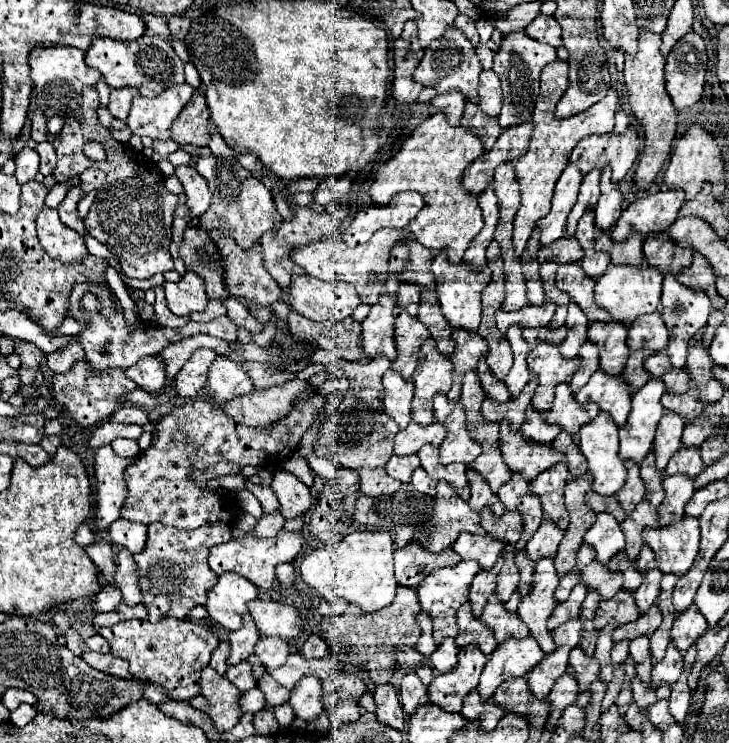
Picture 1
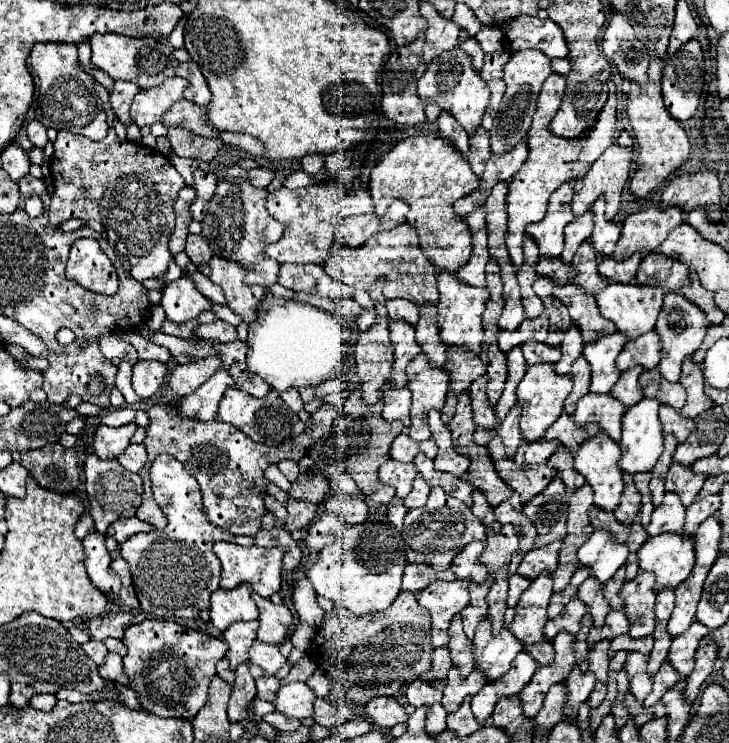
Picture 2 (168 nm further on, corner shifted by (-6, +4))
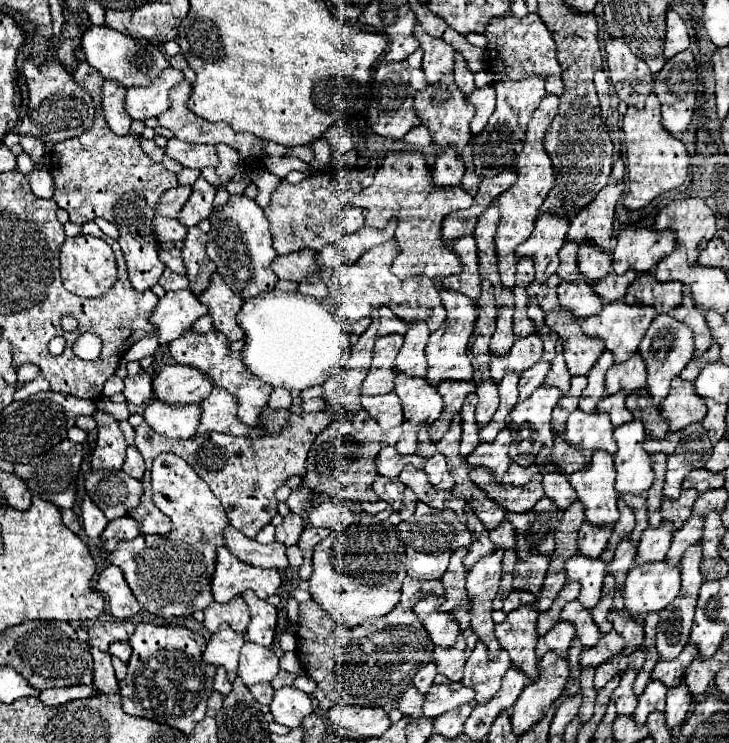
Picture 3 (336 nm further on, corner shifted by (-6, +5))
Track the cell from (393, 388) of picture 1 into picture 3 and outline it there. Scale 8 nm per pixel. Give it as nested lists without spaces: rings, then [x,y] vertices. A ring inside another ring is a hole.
[[[395,393],[377,395],[377,397],[361,397],[359,405],[367,411],[371,419],[375,419],[383,429],[391,429],[403,423],[403,409]]]

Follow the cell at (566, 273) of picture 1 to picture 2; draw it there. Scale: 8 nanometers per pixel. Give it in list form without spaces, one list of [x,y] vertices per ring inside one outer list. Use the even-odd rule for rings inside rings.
[[[573,282],[555,286],[553,296],[559,298],[567,306],[573,322],[581,330],[593,330],[593,332],[605,332],[605,334],[617,330],[611,320],[607,320],[599,314],[599,306],[597,306],[595,296],[587,294],[581,286],[577,286]]]

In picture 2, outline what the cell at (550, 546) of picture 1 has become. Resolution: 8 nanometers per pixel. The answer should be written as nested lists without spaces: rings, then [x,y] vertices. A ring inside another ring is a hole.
[[[555,540],[543,548],[533,548],[525,554],[521,566],[519,566],[519,574],[527,576],[527,578],[535,578],[535,574],[541,574],[543,570],[555,570],[557,568],[557,558],[561,552],[563,542]]]

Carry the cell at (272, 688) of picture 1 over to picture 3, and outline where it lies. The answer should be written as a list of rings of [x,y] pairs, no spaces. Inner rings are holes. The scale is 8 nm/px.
[[[271,683],[251,685],[249,691],[251,691],[251,695],[253,695],[261,705],[269,705],[269,703],[271,703],[271,697],[273,697],[273,687],[271,687]]]

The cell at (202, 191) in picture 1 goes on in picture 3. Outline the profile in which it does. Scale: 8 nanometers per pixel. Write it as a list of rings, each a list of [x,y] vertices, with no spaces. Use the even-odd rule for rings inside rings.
[[[199,177],[193,185],[193,193],[187,201],[187,205],[181,209],[181,213],[177,215],[177,219],[185,225],[185,227],[193,227],[203,219],[209,219],[211,209],[213,209],[213,199],[215,199],[217,189],[213,185],[209,185],[203,177]]]

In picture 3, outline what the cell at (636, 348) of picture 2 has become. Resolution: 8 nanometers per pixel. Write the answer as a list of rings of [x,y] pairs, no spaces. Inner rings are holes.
[[[635,353],[631,361],[623,365],[613,365],[605,375],[605,397],[615,395],[621,391],[637,393],[643,391],[647,385],[647,369],[643,369],[643,359]]]

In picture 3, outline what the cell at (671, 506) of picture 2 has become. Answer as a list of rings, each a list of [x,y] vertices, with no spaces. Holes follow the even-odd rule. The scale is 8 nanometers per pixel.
[[[661,523],[657,529],[645,529],[641,535],[641,541],[637,545],[637,557],[635,565],[645,565],[653,561],[663,561],[667,555],[667,549],[671,545],[673,529],[671,523]]]

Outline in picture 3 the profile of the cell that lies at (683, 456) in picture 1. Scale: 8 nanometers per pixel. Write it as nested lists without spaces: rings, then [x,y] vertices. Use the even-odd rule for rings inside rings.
[[[687,489],[681,493],[681,497],[677,501],[667,501],[663,499],[661,505],[661,519],[663,521],[671,521],[673,531],[679,531],[683,527],[683,523],[691,517],[691,507],[697,499],[697,491],[695,489]]]

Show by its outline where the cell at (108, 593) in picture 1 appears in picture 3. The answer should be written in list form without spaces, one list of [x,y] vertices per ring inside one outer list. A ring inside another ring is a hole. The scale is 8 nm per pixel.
[[[87,493],[83,495],[83,501],[81,501],[81,521],[83,521],[83,533],[87,535],[87,539],[99,547],[103,541],[101,533],[107,525],[107,519]]]

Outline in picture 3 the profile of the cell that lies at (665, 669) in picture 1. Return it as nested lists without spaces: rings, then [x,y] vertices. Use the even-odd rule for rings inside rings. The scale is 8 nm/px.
[[[651,681],[645,687],[645,693],[639,697],[639,703],[637,703],[637,709],[635,709],[635,715],[633,715],[633,719],[637,721],[639,727],[645,725],[649,713],[665,709],[665,693],[667,693],[667,689],[657,687],[657,681]]]

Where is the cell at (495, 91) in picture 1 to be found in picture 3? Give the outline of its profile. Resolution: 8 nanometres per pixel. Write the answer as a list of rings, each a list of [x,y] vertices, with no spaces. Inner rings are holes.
[[[487,85],[483,89],[475,89],[467,101],[475,107],[475,117],[471,119],[469,127],[471,127],[471,133],[477,135],[483,131],[491,113],[495,111],[495,89],[491,85]]]

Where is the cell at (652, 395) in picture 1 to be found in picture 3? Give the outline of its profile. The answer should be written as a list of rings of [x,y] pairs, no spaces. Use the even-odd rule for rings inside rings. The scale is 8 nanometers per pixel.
[[[631,421],[613,431],[613,437],[619,445],[615,453],[615,471],[617,471],[617,493],[633,493],[641,495],[653,485],[653,469],[651,457],[643,451],[643,423]]]

